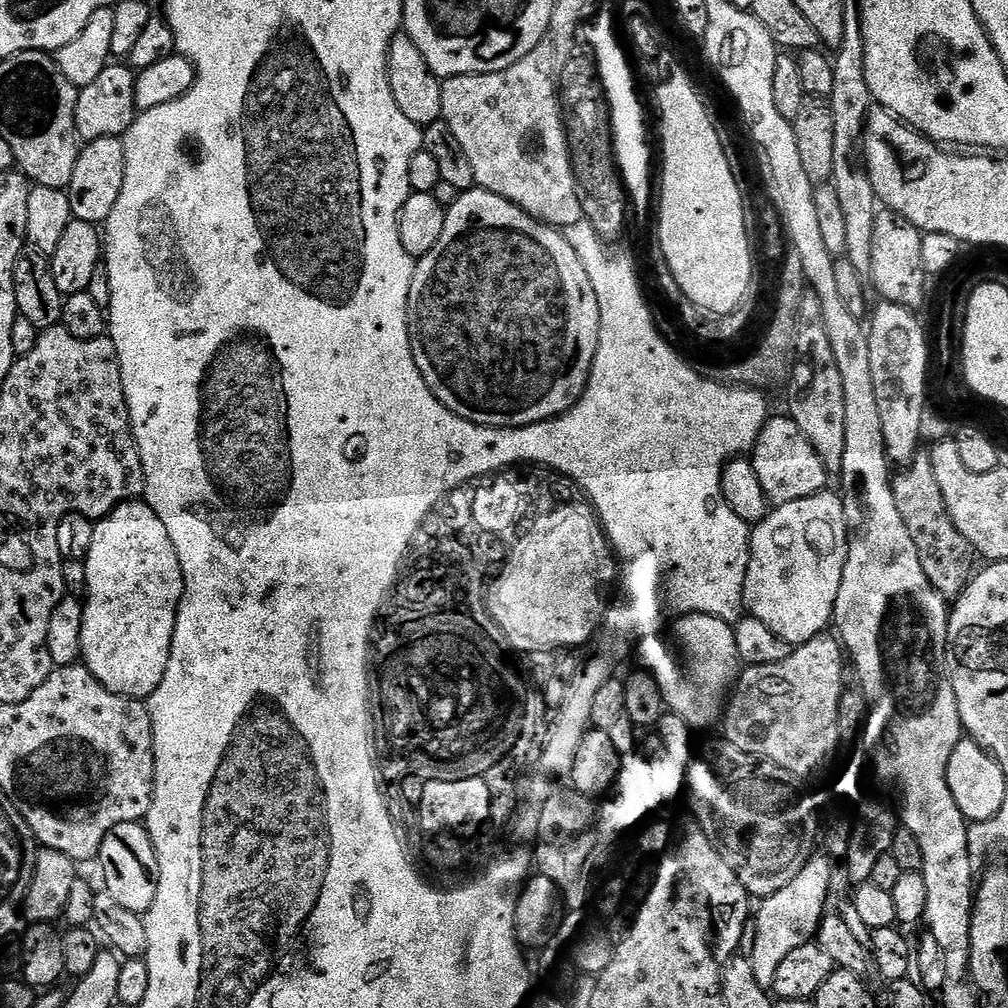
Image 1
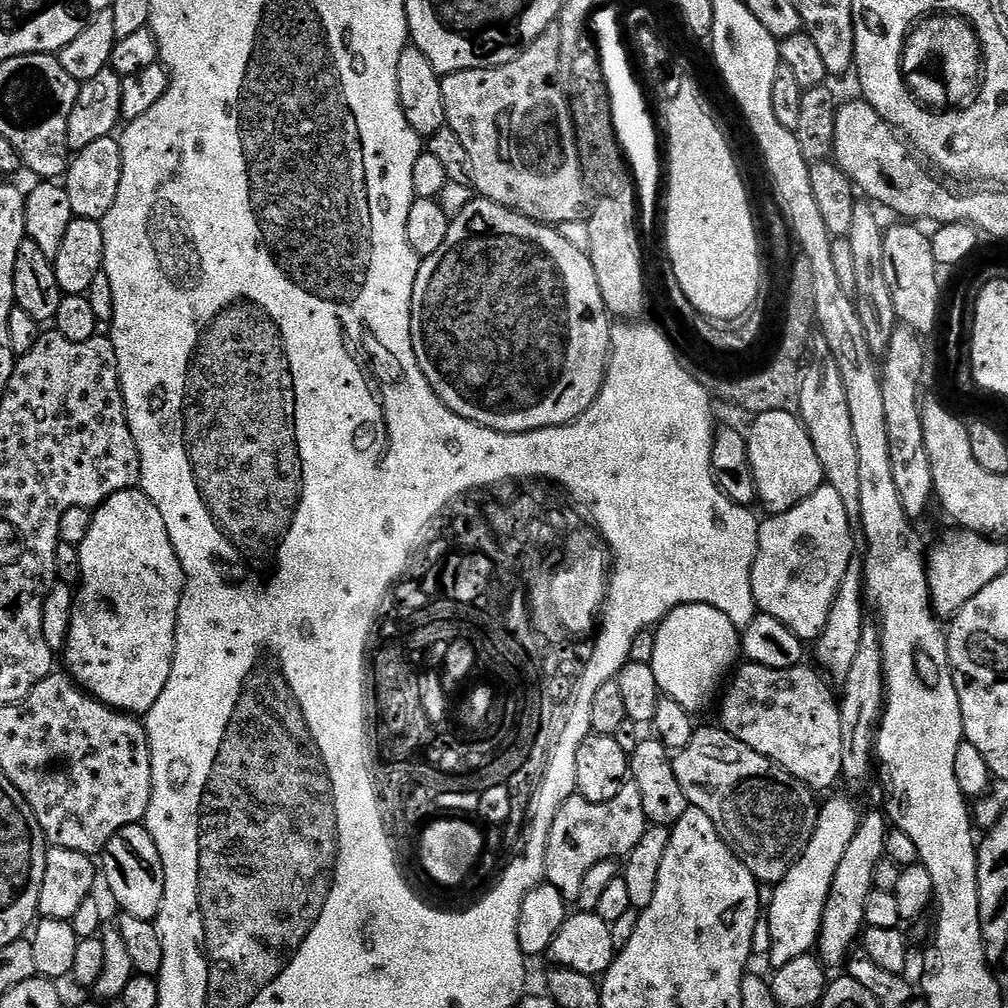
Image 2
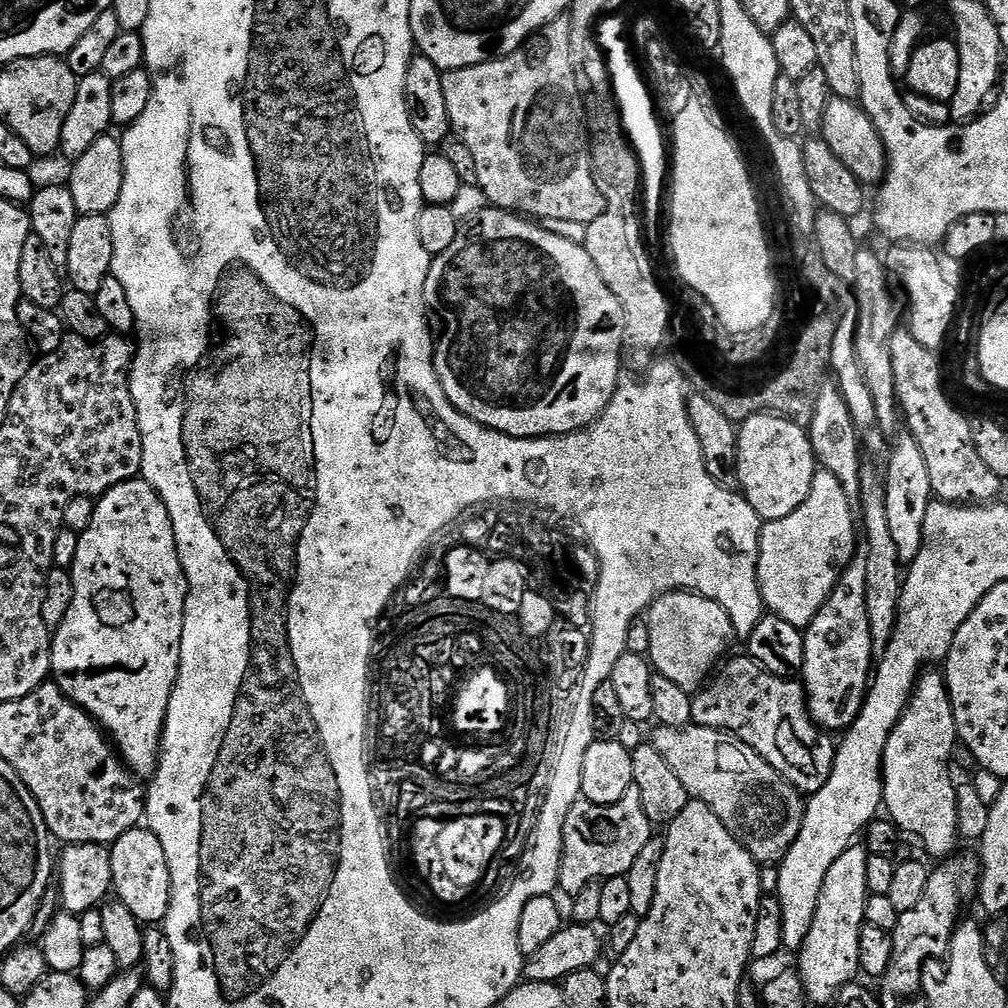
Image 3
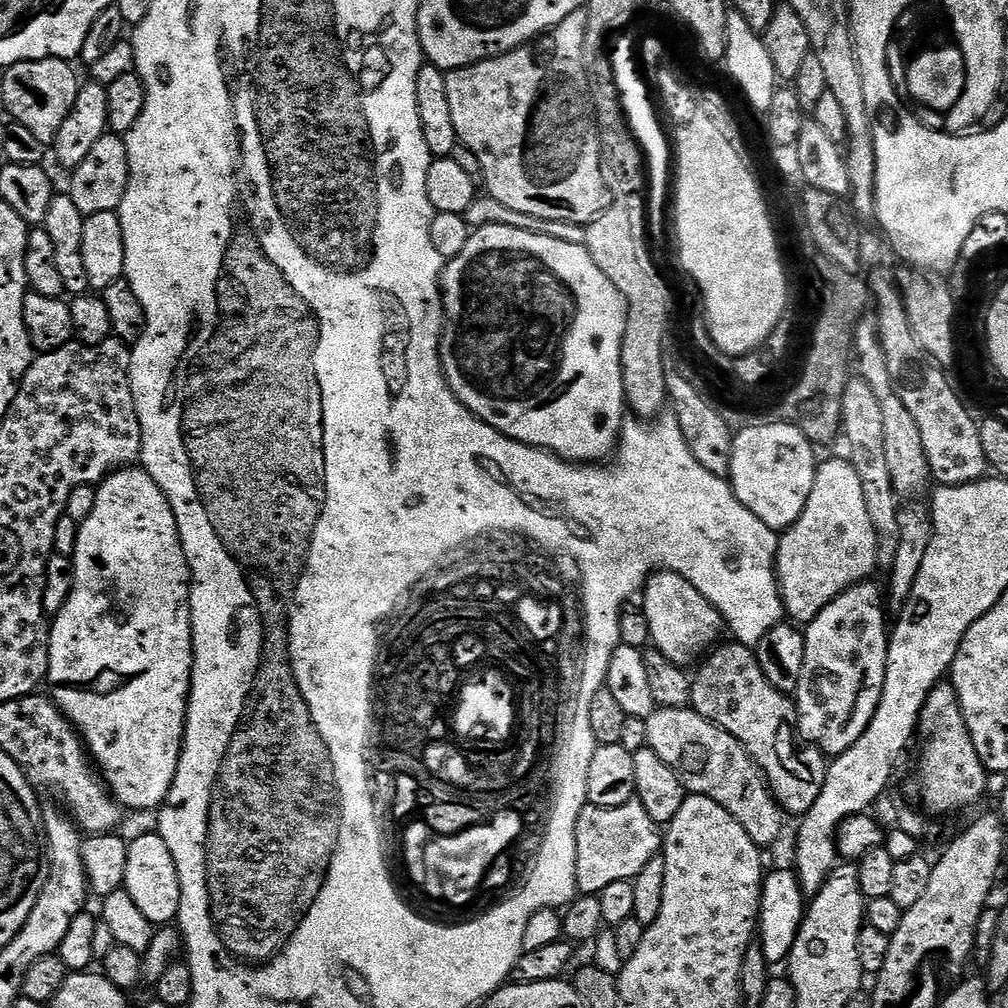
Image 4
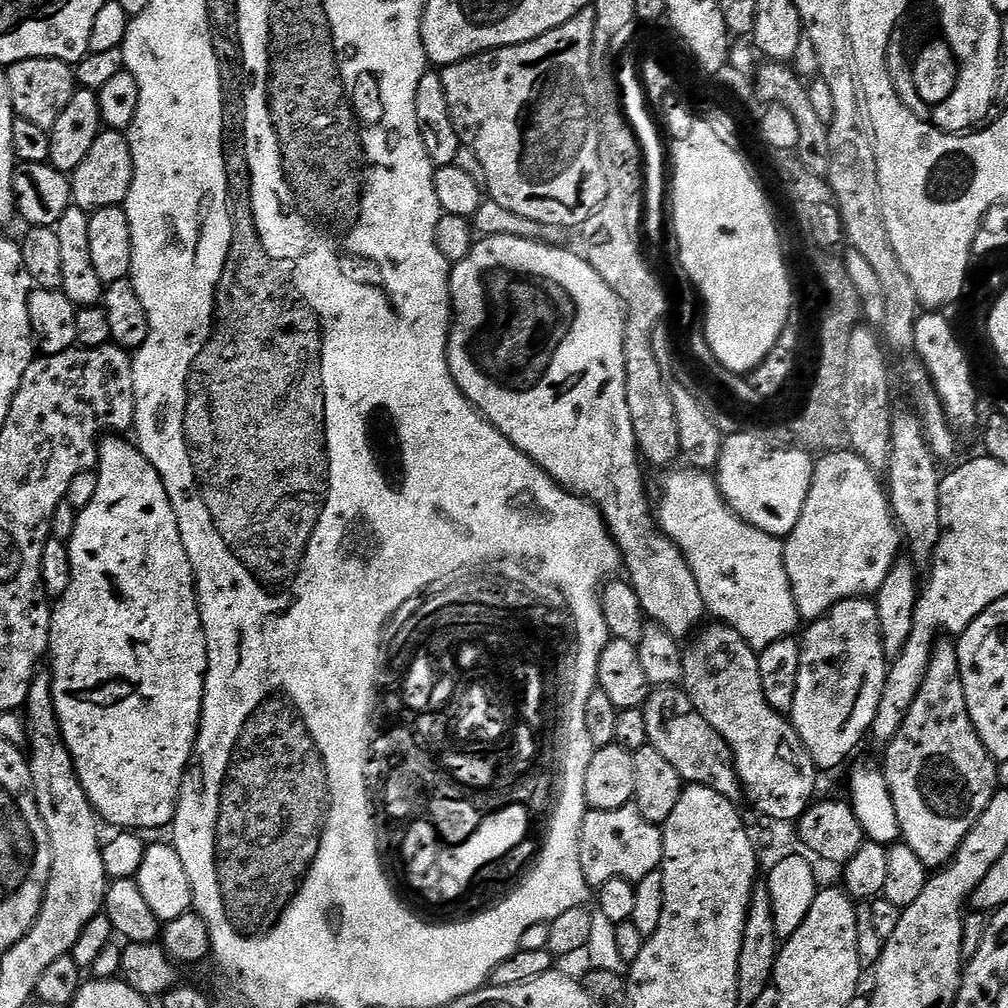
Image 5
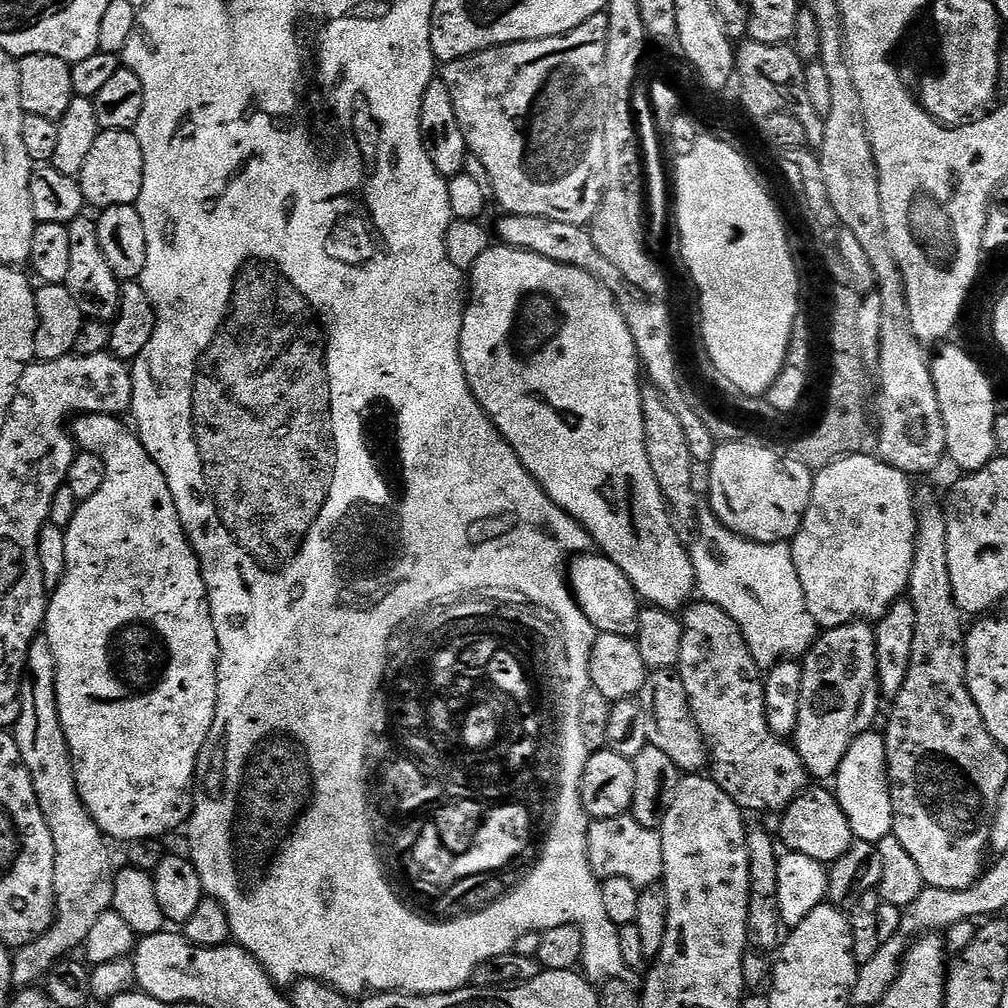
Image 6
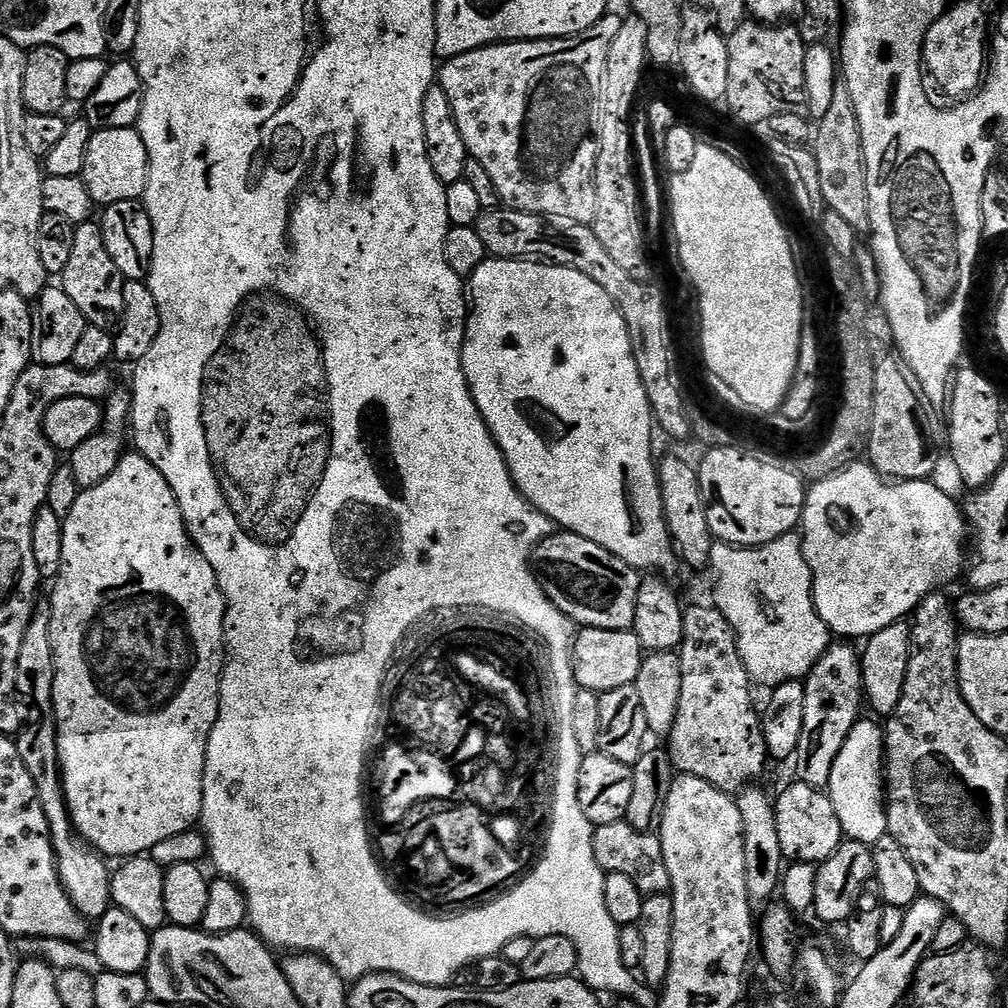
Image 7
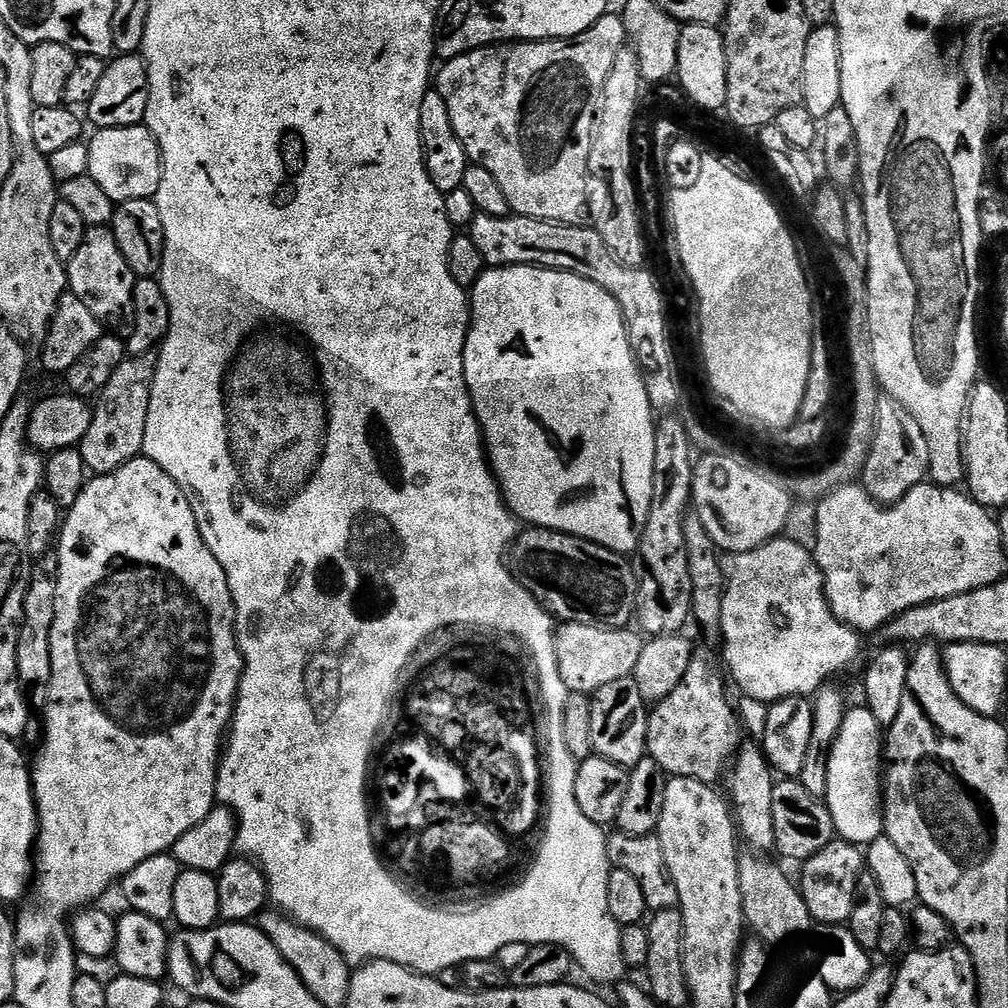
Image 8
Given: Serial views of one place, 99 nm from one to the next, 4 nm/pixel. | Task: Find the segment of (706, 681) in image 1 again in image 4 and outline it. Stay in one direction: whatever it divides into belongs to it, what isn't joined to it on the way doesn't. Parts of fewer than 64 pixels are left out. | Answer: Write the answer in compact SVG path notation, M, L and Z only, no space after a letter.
M653 571L642 589L643 596L642 611L650 626L651 647L658 649L670 662L681 666L695 665L721 639L720 628L722 632L725 622L719 610L678 573Z

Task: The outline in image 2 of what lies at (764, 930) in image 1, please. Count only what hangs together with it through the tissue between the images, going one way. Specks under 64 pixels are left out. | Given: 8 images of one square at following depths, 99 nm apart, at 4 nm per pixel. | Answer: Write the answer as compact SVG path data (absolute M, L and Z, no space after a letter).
M836 796L833 800L828 800L825 804L823 801L819 805L814 834L810 838L806 850L802 850L799 858L792 863L790 870L784 875L784 879L771 889L772 901L769 904L767 901L766 904L766 921L769 924L770 938L772 939L766 960L772 963L773 969L786 966L786 962L790 962L794 958L807 956L817 947L830 886L834 882L834 874L838 874L838 865L842 863L842 857L846 855L846 846L850 846L850 838L854 838L861 819L862 812L856 809L855 802L847 800L844 796Z

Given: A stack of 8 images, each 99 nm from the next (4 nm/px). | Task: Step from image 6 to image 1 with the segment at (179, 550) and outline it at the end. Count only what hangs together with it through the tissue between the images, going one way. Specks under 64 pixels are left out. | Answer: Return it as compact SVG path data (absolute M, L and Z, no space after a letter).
M137 498L124 501L110 515L102 520L95 521L95 525L94 542L90 542L90 554L83 560L84 569L86 570L86 586L84 587L86 595L82 600L84 605L84 613L82 614L82 650L80 651L82 663L84 667L90 670L90 674L94 674L94 678L102 686L106 686L106 690L110 690L119 696L129 696L131 700L147 701L148 697L154 694L154 690L158 690L158 686L166 674L166 666L170 662L176 611L184 593L182 566L178 562L174 542L170 542L170 534L166 534L166 526L162 526L158 514L154 514L154 510L143 499Z

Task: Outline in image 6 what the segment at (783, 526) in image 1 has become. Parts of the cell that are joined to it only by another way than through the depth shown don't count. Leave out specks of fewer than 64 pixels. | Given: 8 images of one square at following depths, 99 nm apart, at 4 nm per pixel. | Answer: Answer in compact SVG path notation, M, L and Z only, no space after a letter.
M853 454L851 456L841 456L832 464L819 469L815 473L812 481L812 497L810 506L804 515L802 526L797 530L790 547L794 566L798 570L798 582L802 582L802 594L806 594L806 606L814 618L817 629L837 628L843 624L853 622L875 622L881 620L890 610L890 606L895 600L901 599L907 593L908 579L912 569L912 555L916 545L916 513L914 500L912 504L912 484L913 481L902 470L894 470L885 460L877 458L875 455Z

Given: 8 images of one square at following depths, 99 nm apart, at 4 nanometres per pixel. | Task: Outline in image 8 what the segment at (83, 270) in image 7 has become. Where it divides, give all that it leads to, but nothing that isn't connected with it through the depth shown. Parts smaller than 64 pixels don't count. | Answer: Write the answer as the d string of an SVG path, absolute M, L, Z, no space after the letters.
M111 227L89 228L78 246L78 254L67 261L68 292L76 296L101 322L116 320L132 306L132 295L138 277L130 270Z

